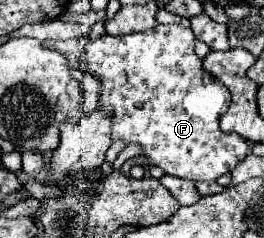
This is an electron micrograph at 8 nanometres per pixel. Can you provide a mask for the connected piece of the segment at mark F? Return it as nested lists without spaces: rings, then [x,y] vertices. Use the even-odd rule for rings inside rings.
[[[156,25],[154,29],[146,29],[142,33],[132,33],[132,35],[124,35],[124,37],[112,37],[112,35],[104,35],[96,41],[88,41],[86,49],[80,55],[80,63],[86,67],[86,73],[92,73],[98,81],[100,81],[100,91],[98,91],[98,107],[108,111],[108,115],[112,117],[112,131],[110,137],[112,141],[126,141],[126,143],[138,143],[142,145],[142,157],[148,159],[148,163],[142,163],[142,169],[150,169],[150,167],[160,167],[166,175],[174,175],[180,179],[190,179],[190,181],[214,181],[224,173],[230,173],[246,155],[248,155],[248,141],[244,137],[238,137],[236,133],[224,133],[218,127],[220,117],[226,113],[226,107],[230,105],[230,91],[226,85],[218,83],[204,67],[202,67],[202,59],[198,59],[198,55],[194,53],[194,33],[182,25]]]

